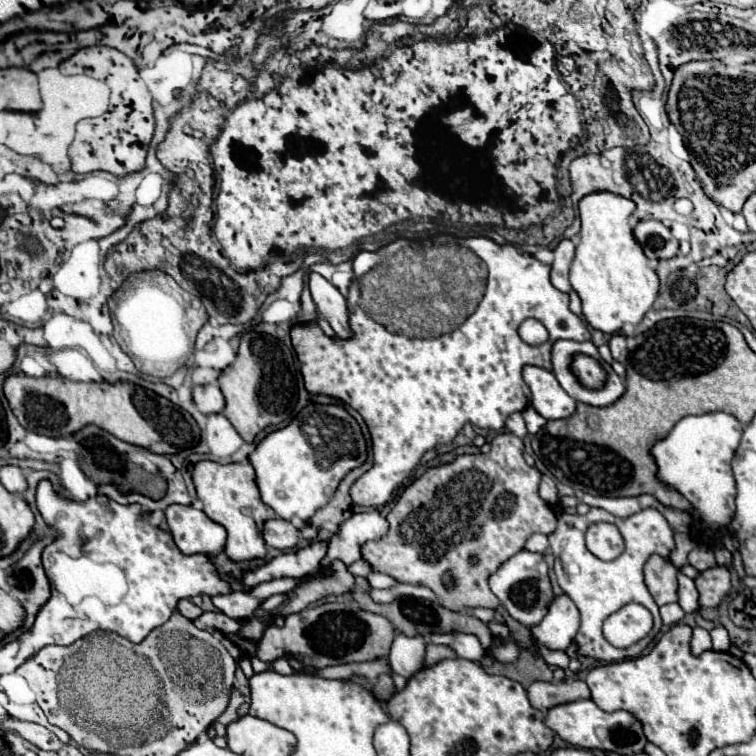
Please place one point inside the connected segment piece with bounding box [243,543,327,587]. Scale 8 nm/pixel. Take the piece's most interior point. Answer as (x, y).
(297, 564)

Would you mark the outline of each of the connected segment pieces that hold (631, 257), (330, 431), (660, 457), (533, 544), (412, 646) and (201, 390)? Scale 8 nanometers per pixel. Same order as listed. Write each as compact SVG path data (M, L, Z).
M607 191L591 193L579 203L581 239L575 249L569 281L581 297L587 323L605 335L619 333L627 323L639 325L659 291L659 277L631 235L629 217L633 211L635 203Z
M319 405L303 421L295 417L287 427L269 433L257 445L257 449L249 455L249 461L257 473L257 485L259 485L263 503L275 509L275 513L281 519L291 521L293 517L299 517L301 521L307 521L309 517L315 515L317 509L325 507L331 501L341 479L351 469L361 467L367 461L367 441L361 433L359 423L347 413L343 405Z
M723 411L683 417L671 433L657 441L651 455L659 467L659 479L669 487L683 493L695 507L693 517L707 529L707 535L715 535L717 527L727 527L735 509L735 479L731 473L731 459L739 445L743 425Z
M531 535L525 543L525 549L533 551L533 553L545 553L547 547L549 547L549 541L545 535Z
M399 633L393 639L391 651L387 655L391 673L403 675L405 679L409 679L415 671L423 667L423 651L425 651L423 637L407 637Z
M197 385L193 389L193 401L197 409L205 415L221 413L225 407L225 399L223 399L219 385Z

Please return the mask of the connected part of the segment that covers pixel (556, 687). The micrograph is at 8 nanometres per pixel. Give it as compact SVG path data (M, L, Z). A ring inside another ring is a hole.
M565 679L561 682L556 681L545 682L535 681L529 689L527 689L529 701L535 709L539 711L549 711L555 705L561 703L571 703L571 701L579 701L579 699L589 699L589 687L587 683L579 679Z

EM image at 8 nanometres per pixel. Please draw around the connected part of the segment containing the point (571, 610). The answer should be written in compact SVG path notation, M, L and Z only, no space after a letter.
M555 597L539 627L531 629L531 635L549 649L567 649L579 631L579 609L567 597Z

